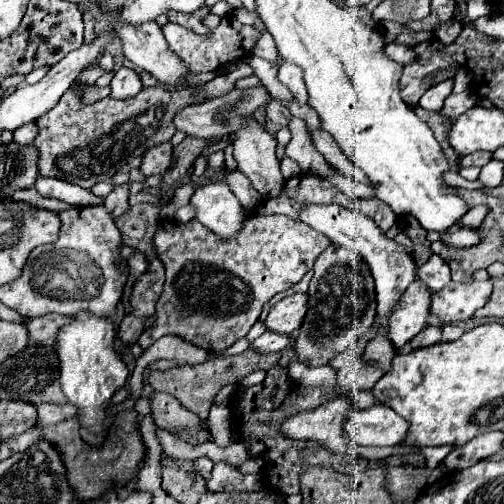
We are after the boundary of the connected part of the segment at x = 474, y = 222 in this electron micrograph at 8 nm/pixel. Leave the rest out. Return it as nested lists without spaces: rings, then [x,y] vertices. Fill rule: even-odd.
[[[477,205],[470,209],[458,223],[454,224],[449,232],[454,232],[461,227],[477,228],[483,222],[485,216],[488,214],[489,208],[485,205]]]

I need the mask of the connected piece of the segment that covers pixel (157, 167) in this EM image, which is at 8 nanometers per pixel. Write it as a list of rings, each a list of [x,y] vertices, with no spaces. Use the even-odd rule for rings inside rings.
[[[169,142],[165,144],[157,144],[155,148],[149,148],[143,154],[143,162],[141,162],[141,174],[151,176],[151,174],[161,174],[169,168],[171,164],[171,152],[173,146]]]

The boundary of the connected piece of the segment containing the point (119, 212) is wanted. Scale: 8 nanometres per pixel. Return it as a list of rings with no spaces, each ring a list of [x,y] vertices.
[[[121,184],[121,186],[115,186],[115,190],[105,198],[103,206],[113,220],[121,218],[127,212],[127,208],[129,208],[127,196],[129,196],[129,184]]]

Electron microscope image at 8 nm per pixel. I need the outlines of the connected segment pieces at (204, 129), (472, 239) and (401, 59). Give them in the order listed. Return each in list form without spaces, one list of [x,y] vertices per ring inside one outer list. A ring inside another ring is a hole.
[[[259,86],[259,88],[247,88],[247,90],[231,90],[225,96],[219,98],[211,98],[203,104],[197,106],[187,106],[183,110],[179,110],[173,118],[173,124],[179,132],[185,132],[187,136],[193,138],[213,138],[213,136],[229,136],[229,132],[237,130],[241,126],[241,118],[243,116],[253,116],[253,112],[261,106],[267,106],[271,100],[267,88]]]
[[[463,228],[463,230],[455,232],[455,234],[443,234],[441,240],[447,246],[473,246],[473,244],[477,244],[479,234],[475,230],[471,230],[471,228]]]
[[[395,42],[383,46],[383,52],[385,52],[385,56],[389,56],[391,60],[395,60],[395,62],[399,62],[399,64],[413,62],[413,58],[415,58],[415,52],[413,52],[411,48],[407,48],[407,46],[403,46],[403,44],[395,44]]]

